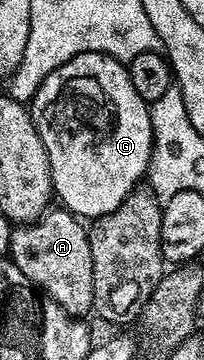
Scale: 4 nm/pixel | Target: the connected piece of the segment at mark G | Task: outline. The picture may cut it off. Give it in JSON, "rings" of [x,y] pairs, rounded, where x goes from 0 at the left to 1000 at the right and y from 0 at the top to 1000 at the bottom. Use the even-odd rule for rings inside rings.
{"rings":[[[397,147],[368,161],[338,164],[294,186],[275,186],[250,206],[191,236],[167,272],[142,283],[147,328],[196,375],[196,397],[216,397],[216,419],[235,431],[235,464],[255,486],[255,519],[265,522],[265,547],[279,550],[319,578],[338,581],[368,603],[387,608],[475,608],[569,586],[588,564],[652,525],[672,525],[686,506],[721,489],[735,464],[735,433],[755,417],[755,367],[735,339],[735,292],[686,264],[667,264],[667,242],[647,242],[632,189],[603,172],[539,158],[520,147]]]}

